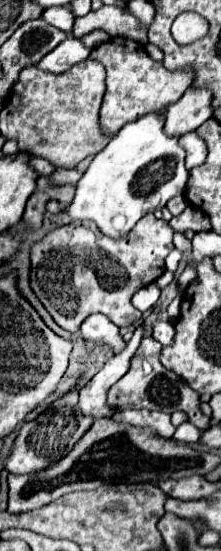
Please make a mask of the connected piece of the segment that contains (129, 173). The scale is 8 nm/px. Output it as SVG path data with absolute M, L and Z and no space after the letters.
M150 113L142 115L136 121L126 123L112 141L92 159L90 167L82 175L76 187L74 201L66 207L66 213L72 219L88 219L98 225L98 229L108 237L122 237L126 235L146 213L154 213L158 207L162 209L172 197L182 195L188 179L188 169L184 167L186 151L178 143L180 137L170 137L164 131L164 115L162 113Z

